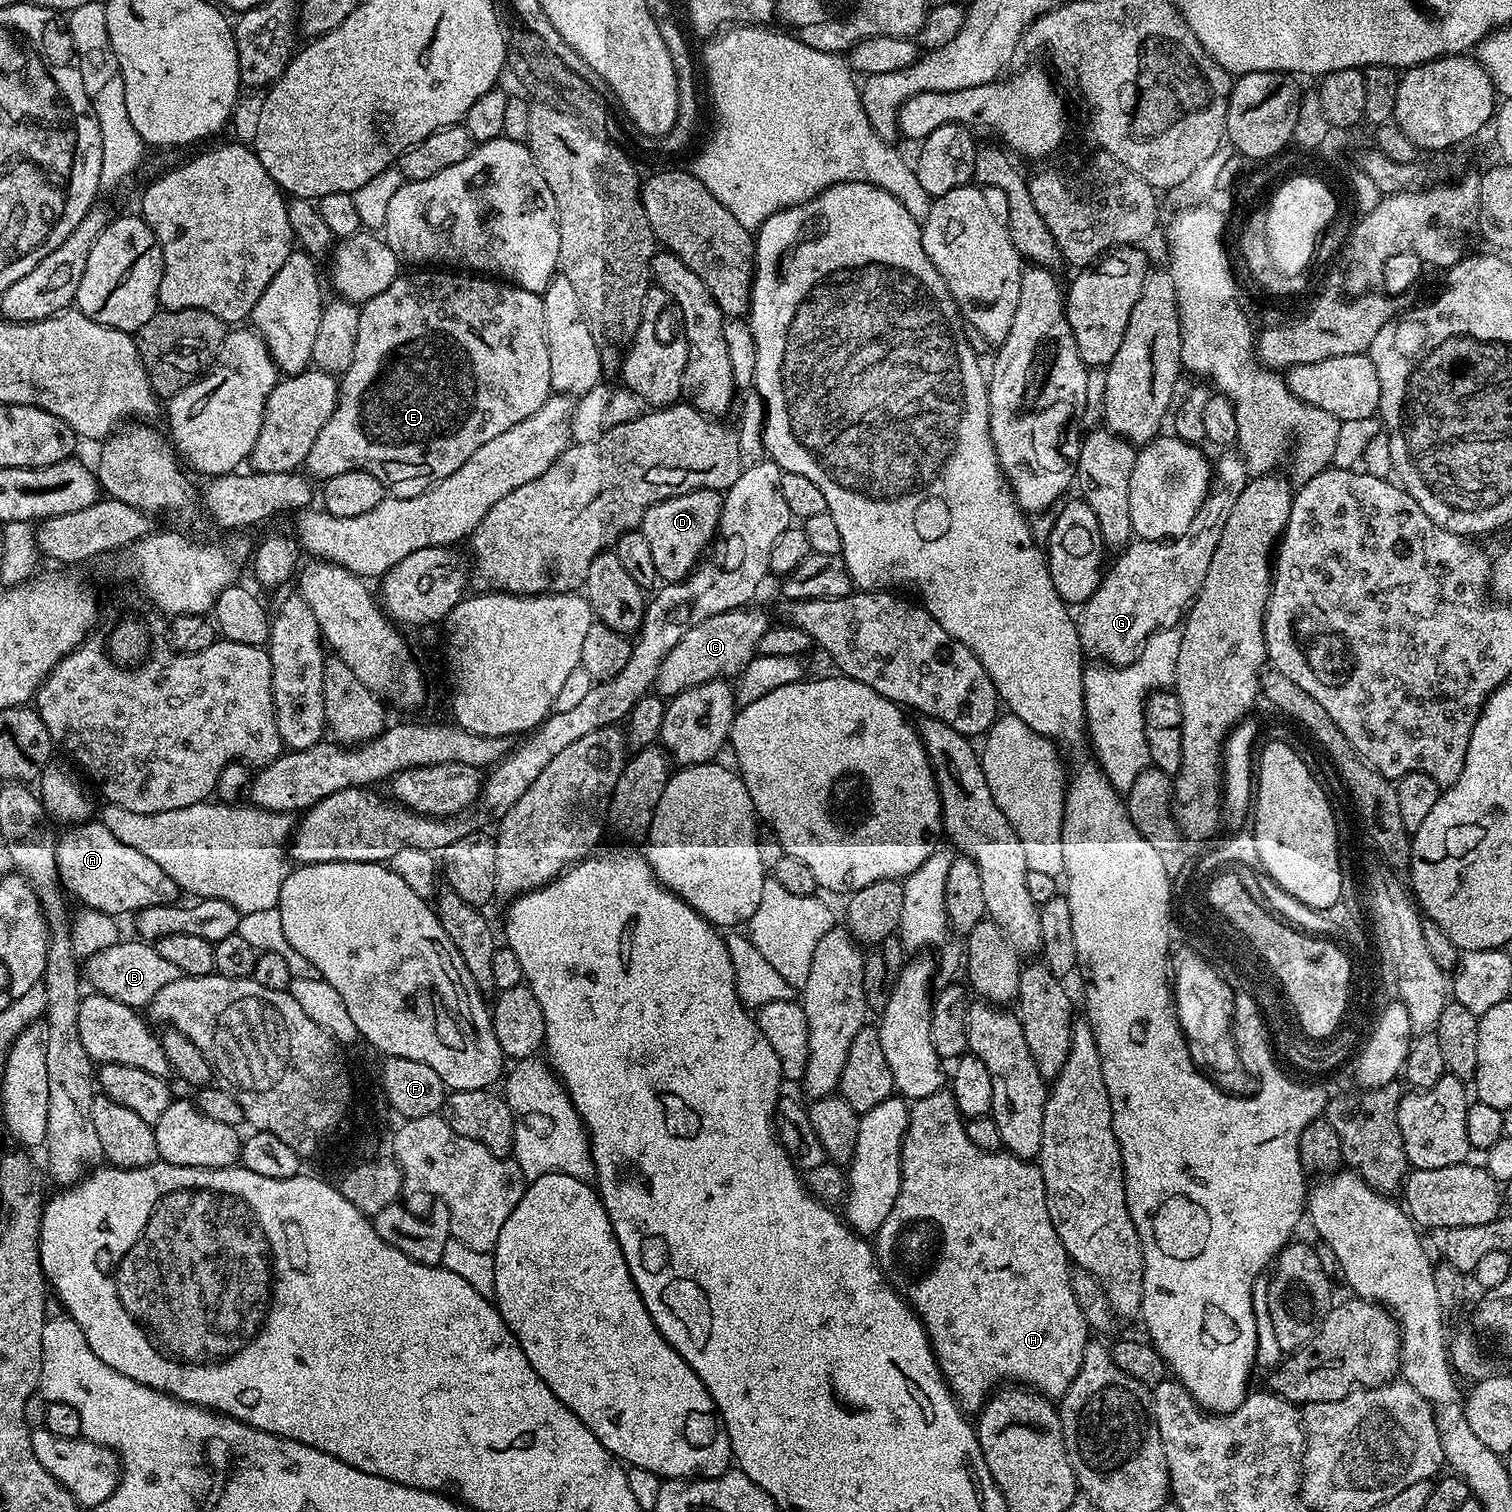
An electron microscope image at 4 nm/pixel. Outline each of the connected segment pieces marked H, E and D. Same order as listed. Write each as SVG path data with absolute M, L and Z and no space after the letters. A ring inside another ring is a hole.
M941 1090L930 1094L930 1098L915 1101L908 1109L908 1125L902 1142L902 1182L898 1190L898 1199L886 1222L876 1231L874 1237L874 1251L876 1262L880 1265L884 1276L892 1283L892 1287L911 1304L924 1329L928 1331L928 1340L936 1355L940 1373L948 1383L959 1404L961 1412L965 1414L979 1413L989 1399L992 1387L999 1380L1017 1380L1017 1385L1027 1386L1045 1398L1063 1397L1064 1391L1074 1382L1078 1370L1082 1366L1082 1358L1086 1346L1090 1343L1090 1329L1082 1310L1078 1310L1078 1301L1074 1299L1074 1290L1070 1286L1070 1257L1062 1246L1058 1234L1052 1225L1050 1210L1046 1206L1046 1186L1042 1182L1039 1163L1031 1160L1020 1160L1007 1150L987 1152L978 1150L970 1138L966 1138L964 1129L965 1117L960 1115L958 1106L954 1102L951 1091Z
M408 270L397 276L382 294L374 294L365 304L359 305L358 342L354 342L354 362L339 377L340 397L336 400L336 409L322 430L318 430L318 438L310 446L302 465L303 471L313 481L323 482L334 478L338 474L347 472L365 472L374 474L378 482L384 487L389 497L414 498L414 494L422 494L427 488L445 480L478 446L486 446L490 438L498 438L498 434L510 430L510 426L518 426L538 406L542 406L553 395L550 382L550 350L546 350L544 337L544 319L542 318L541 293L522 290L507 282L497 282L492 278L481 278L476 274L455 276L452 270Z
M703 488L681 496L671 496L646 510L638 530L650 545L656 574L661 581L684 580L700 563L710 545L717 539L721 503L721 493Z

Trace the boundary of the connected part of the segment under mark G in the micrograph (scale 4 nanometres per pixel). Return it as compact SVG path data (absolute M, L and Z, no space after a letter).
M1239 455L1224 456L1214 464L1214 483L1208 497L1202 502L1194 522L1186 530L1172 540L1142 540L1131 541L1117 556L1118 560L1107 569L1096 588L1095 594L1081 605L1076 618L1077 630L1082 651L1087 657L1098 658L1100 662L1113 667L1124 667L1132 664L1139 656L1145 641L1155 632L1179 625L1187 608L1195 599L1201 588L1202 580L1209 569L1210 560L1214 556L1215 547L1222 538L1226 518L1230 518L1230 510L1234 510L1234 502L1238 502L1238 494L1248 485L1250 473Z

